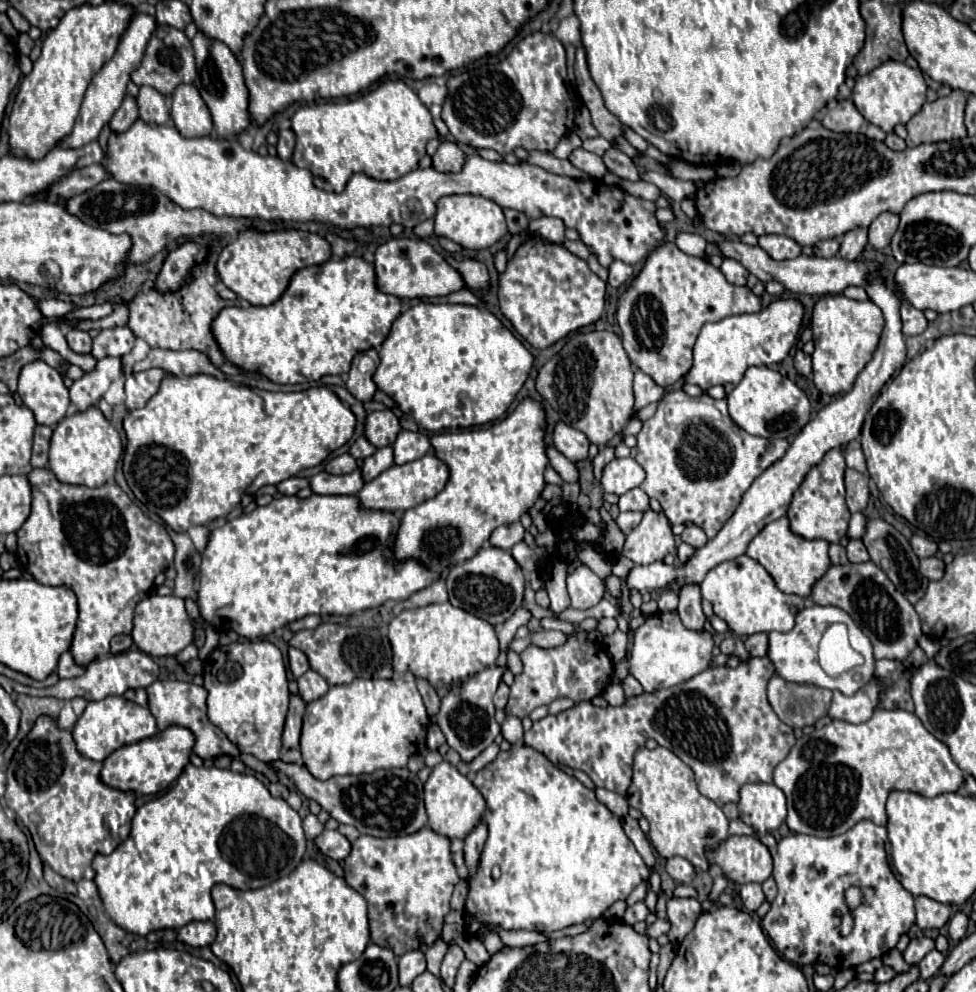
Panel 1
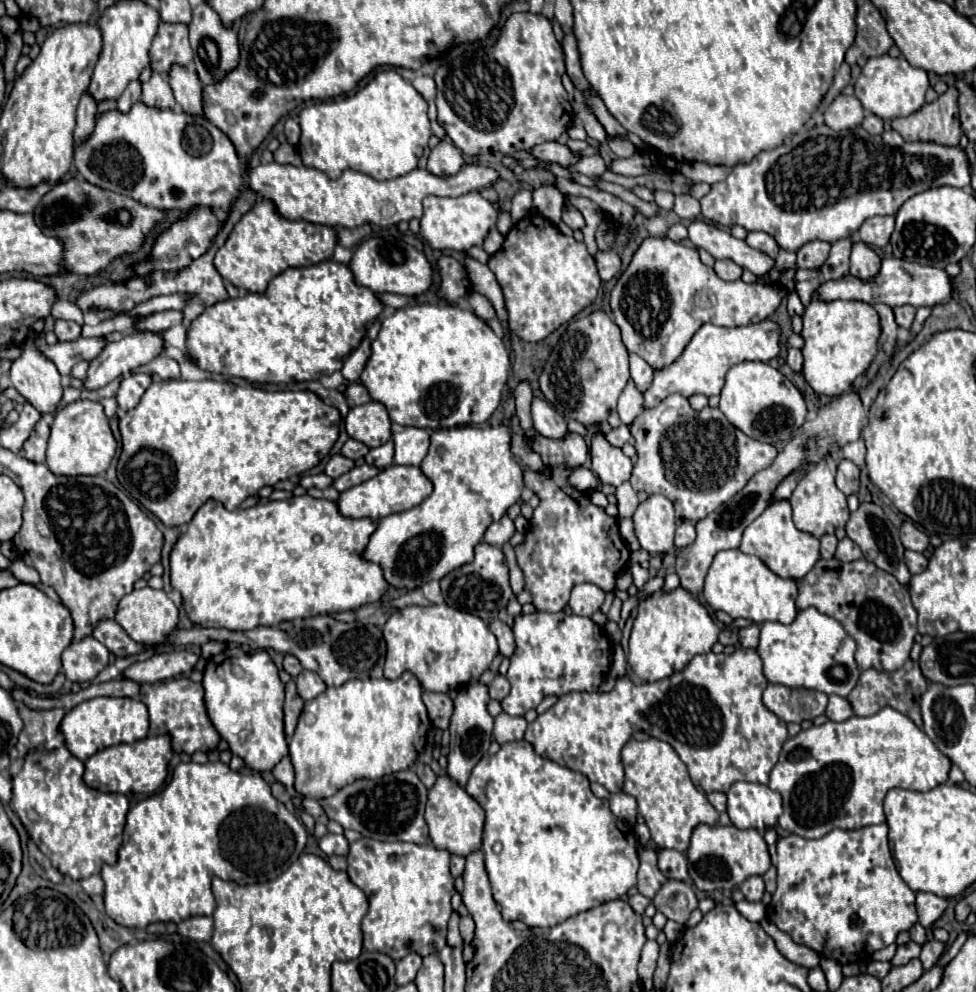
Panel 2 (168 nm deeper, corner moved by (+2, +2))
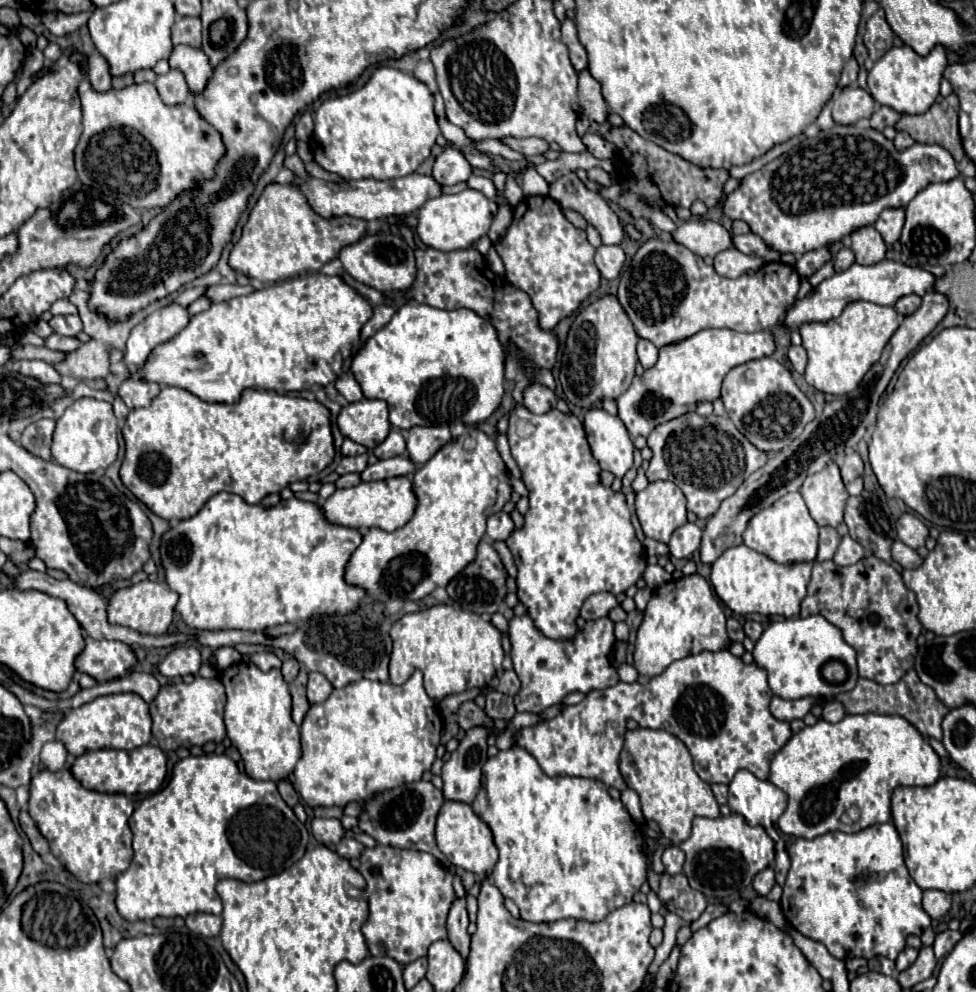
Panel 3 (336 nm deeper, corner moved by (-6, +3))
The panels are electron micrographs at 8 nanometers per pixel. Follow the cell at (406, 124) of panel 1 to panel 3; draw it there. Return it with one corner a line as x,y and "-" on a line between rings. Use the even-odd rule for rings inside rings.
382,66
378,68
372,78
356,92
348,94
348,96
340,96
340,98
330,98
326,102
320,104
320,108
314,112
314,140
316,144
312,146
312,152
314,152
314,160
328,172
332,174
338,174
342,180
358,180
358,178
376,178
376,180
390,180
390,178
400,178
400,176
408,176
412,172
416,172
416,168
430,156
430,148
434,146
436,142
436,136
440,134
440,128
438,128
438,122
436,122
436,114
434,114
434,96
430,94
430,90
426,88
426,84
422,84
420,80
416,80
412,74
406,74
406,72
400,72
396,68
390,68
390,66

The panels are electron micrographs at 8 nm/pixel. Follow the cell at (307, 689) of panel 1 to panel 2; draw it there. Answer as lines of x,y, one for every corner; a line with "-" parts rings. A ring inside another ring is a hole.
302,671
296,677
296,685
298,685
298,693
300,693
300,697
304,701
310,701
310,699
318,697
326,689
324,681
316,673
312,673
312,671

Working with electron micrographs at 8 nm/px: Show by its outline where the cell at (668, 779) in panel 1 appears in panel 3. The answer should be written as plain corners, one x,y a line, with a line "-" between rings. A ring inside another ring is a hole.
638,728
628,732
620,754
620,772
628,788
638,792
644,818
654,820
660,826
662,836
676,846
690,836
692,820
696,816
720,816
720,806
710,790
710,784
700,780
700,776
694,772
688,748
666,730

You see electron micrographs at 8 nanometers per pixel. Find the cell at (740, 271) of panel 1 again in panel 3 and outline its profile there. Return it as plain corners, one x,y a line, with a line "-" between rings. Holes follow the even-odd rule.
736,248
724,250
724,252
716,254
716,258
714,258
716,272
720,276
726,276
726,278
738,278
744,272
748,272
748,270
760,270
762,266
764,266
764,260
760,260
756,256
742,254

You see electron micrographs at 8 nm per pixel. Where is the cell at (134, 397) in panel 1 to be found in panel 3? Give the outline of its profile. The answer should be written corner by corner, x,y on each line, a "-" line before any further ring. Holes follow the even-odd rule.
128,378
118,388
118,396
124,400
124,404
128,408
142,408
142,406
148,406
152,402
152,396
156,396
158,390
160,390
158,384
150,384
146,380

